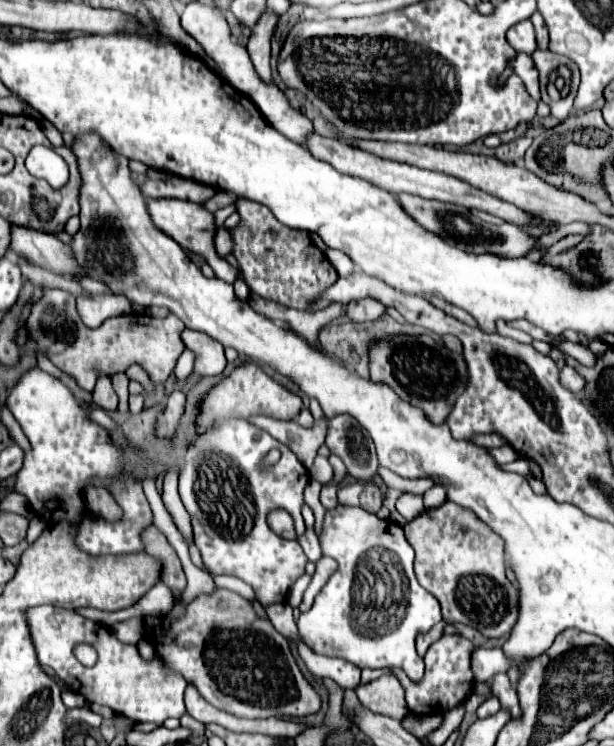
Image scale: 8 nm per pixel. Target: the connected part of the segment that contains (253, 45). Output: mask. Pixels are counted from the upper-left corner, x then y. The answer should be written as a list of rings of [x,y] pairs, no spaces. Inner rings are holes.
[[[264,15],[252,29],[252,37],[248,41],[248,53],[250,59],[254,63],[256,73],[260,75],[260,79],[264,83],[270,83],[270,37],[272,37],[272,29],[278,21],[278,15]]]

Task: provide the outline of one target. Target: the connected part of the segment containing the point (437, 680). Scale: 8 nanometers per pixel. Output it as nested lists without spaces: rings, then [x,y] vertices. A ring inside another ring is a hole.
[[[442,635],[436,643],[432,643],[424,655],[426,663],[426,675],[422,683],[410,681],[400,669],[390,669],[398,681],[406,689],[406,703],[412,713],[426,713],[426,715],[442,715],[446,709],[452,709],[458,705],[458,701],[464,701],[472,687],[472,671],[470,671],[470,653],[474,651],[472,641],[468,641],[462,635]]]

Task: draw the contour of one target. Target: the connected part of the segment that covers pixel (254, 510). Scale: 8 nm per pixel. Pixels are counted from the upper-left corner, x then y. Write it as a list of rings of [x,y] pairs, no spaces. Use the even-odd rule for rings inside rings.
[[[220,421],[214,423],[206,433],[198,435],[184,457],[184,465],[180,467],[180,481],[178,481],[178,491],[182,497],[184,507],[188,509],[192,517],[192,529],[194,529],[194,539],[196,545],[202,553],[202,561],[206,569],[214,575],[234,575],[246,581],[248,585],[254,587],[256,597],[262,605],[268,603],[284,603],[290,585],[304,575],[304,565],[306,565],[306,555],[298,543],[298,539],[282,539],[274,531],[270,531],[266,523],[266,515],[282,507],[294,517],[294,527],[296,535],[304,535],[304,519],[302,519],[302,491],[306,483],[310,481],[308,469],[298,461],[298,457],[280,441],[276,441],[272,435],[266,431],[258,429],[256,425],[248,421]],[[270,449],[280,449],[282,457],[278,463],[270,465],[264,469],[264,457],[268,455]]]

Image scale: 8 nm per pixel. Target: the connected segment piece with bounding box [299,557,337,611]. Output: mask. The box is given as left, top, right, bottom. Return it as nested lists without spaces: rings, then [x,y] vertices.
[[[320,557],[316,563],[316,569],[310,581],[310,587],[304,593],[304,599],[299,605],[300,611],[308,611],[314,603],[314,597],[318,595],[318,591],[324,587],[329,578],[337,569],[337,563],[332,557]]]

